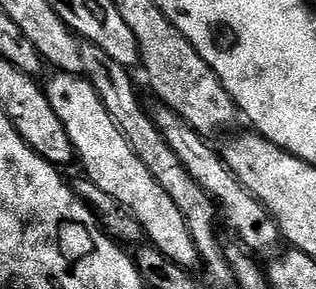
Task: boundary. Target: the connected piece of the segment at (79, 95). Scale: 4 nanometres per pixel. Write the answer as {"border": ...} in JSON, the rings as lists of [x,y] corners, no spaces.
{"border":[[[60,72],[52,76],[54,78],[44,83],[43,89],[51,108],[55,108],[55,116],[59,116],[63,128],[67,128],[76,161],[81,161],[85,169],[82,170],[84,177],[99,184],[103,192],[111,192],[119,204],[129,209],[133,219],[140,224],[144,237],[155,249],[163,252],[163,256],[175,260],[180,266],[196,267],[199,262],[196,248],[179,209],[139,160],[123,132],[119,132],[115,120],[107,116],[107,108],[103,108],[103,100],[99,100],[95,88],[91,88],[84,76]]]}

